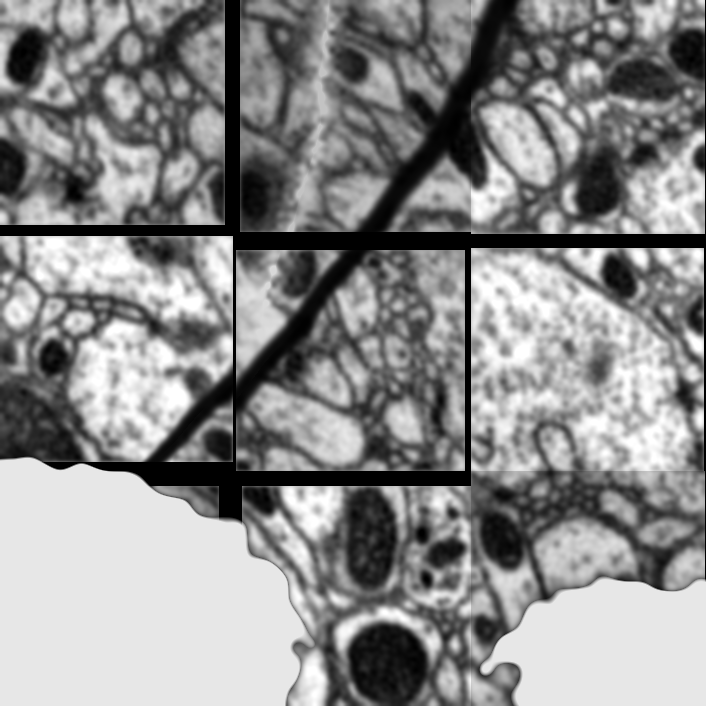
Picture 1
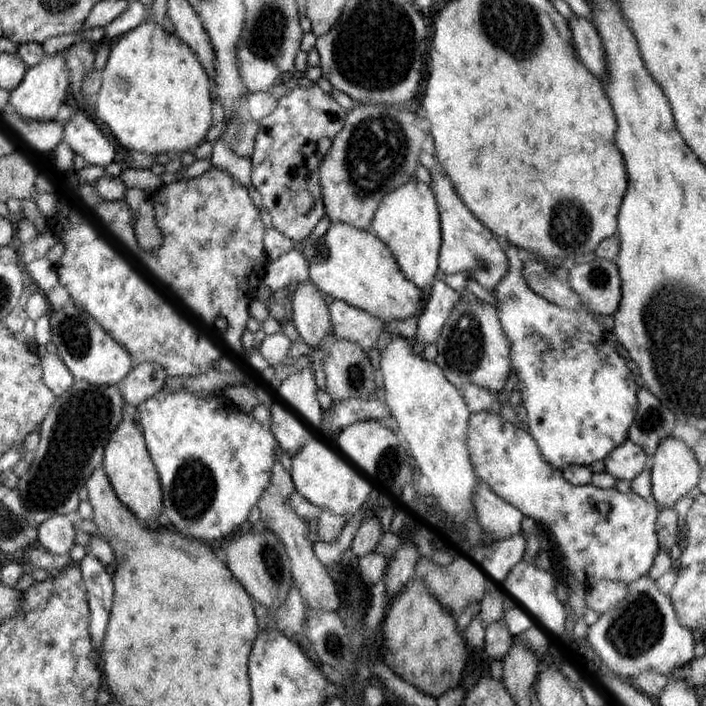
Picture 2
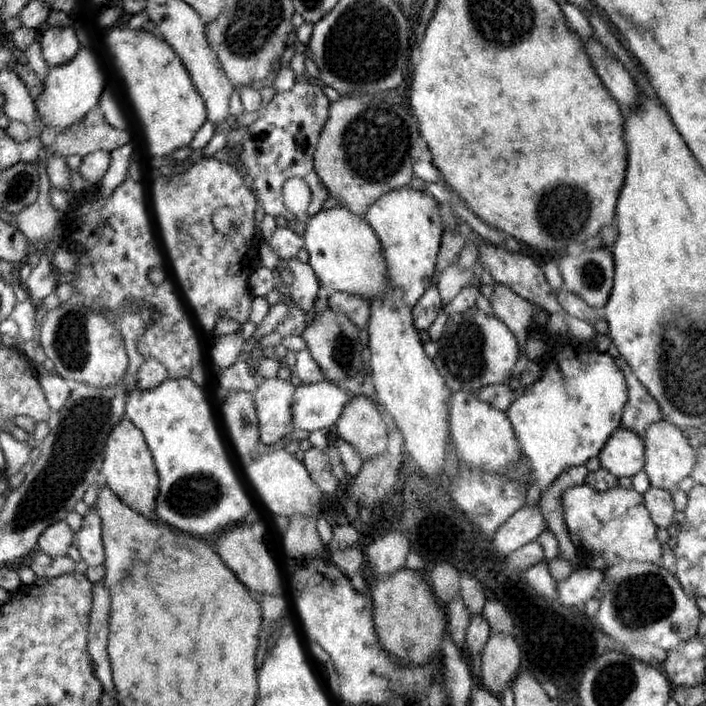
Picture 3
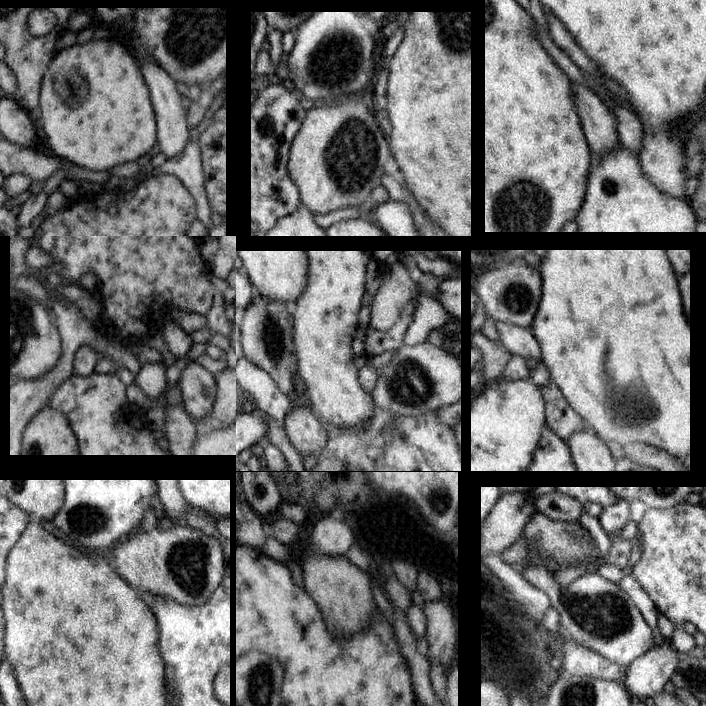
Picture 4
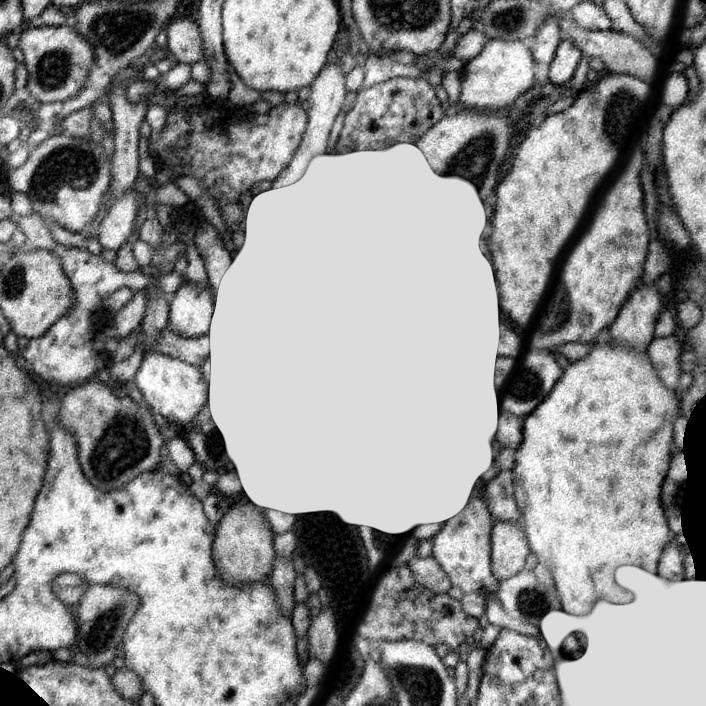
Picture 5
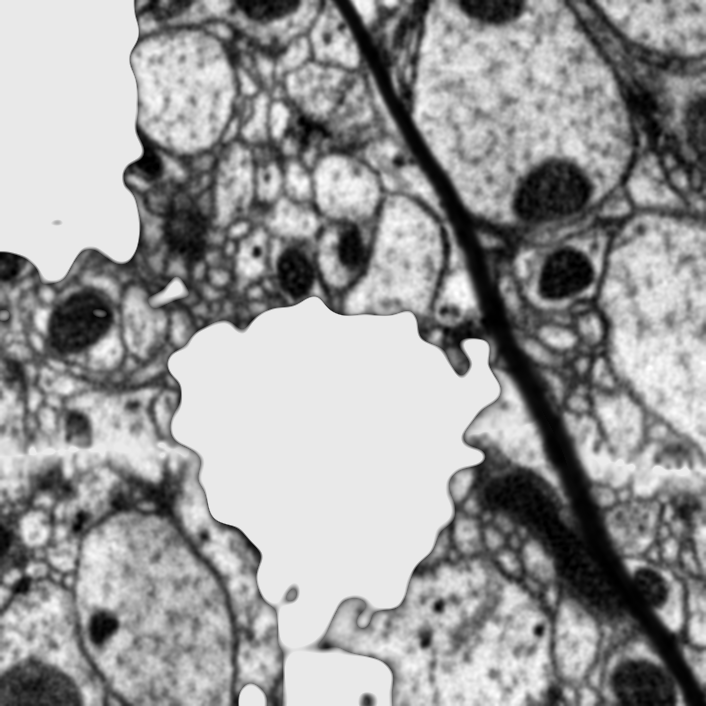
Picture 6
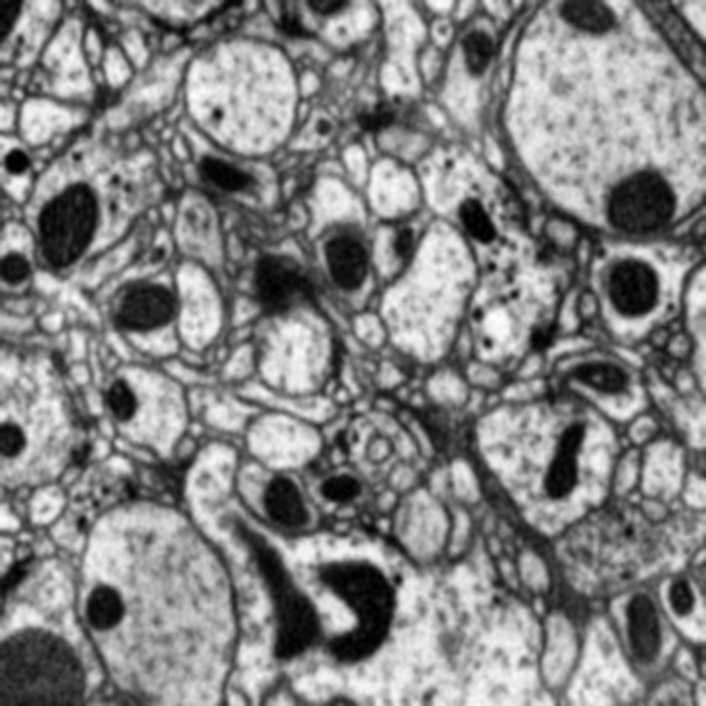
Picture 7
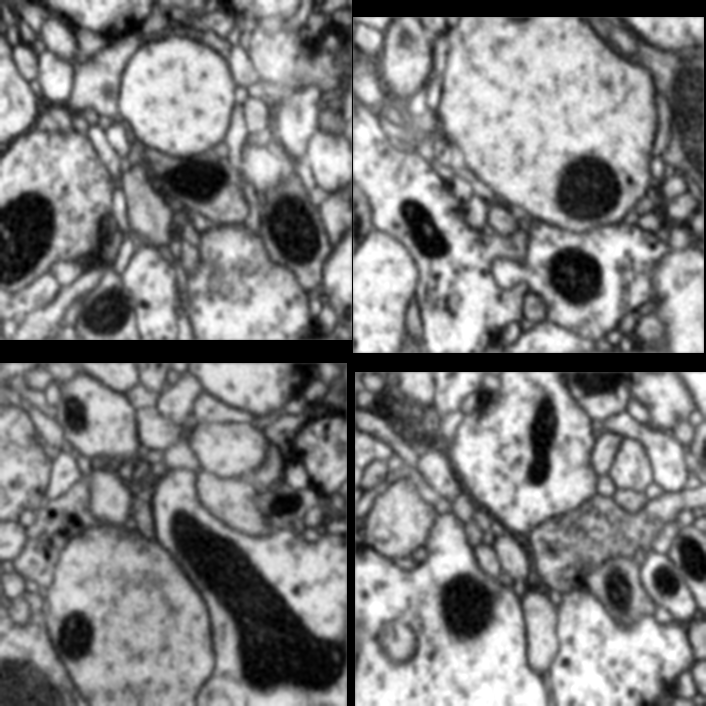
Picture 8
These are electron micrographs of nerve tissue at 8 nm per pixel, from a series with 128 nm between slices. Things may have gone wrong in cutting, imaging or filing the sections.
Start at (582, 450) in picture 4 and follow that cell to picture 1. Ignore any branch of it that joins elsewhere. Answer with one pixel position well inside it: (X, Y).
(19, 310)

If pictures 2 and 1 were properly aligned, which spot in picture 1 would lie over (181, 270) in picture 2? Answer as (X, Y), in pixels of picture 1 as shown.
(516, 416)

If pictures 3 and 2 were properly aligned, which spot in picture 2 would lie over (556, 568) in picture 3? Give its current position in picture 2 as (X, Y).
(559, 575)

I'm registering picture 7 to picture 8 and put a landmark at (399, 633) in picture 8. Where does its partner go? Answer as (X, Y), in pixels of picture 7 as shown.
(416, 622)

